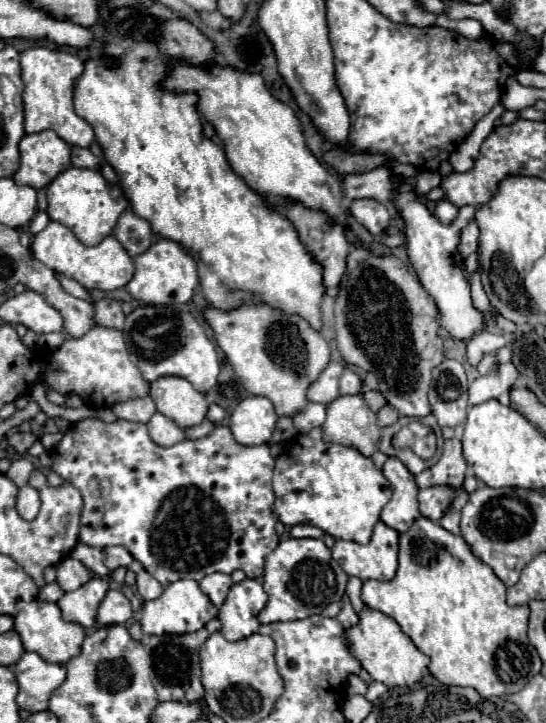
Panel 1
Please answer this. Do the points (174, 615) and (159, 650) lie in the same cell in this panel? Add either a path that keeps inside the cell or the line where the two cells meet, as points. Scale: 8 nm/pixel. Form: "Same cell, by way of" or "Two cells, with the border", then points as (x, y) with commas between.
Two cells, with the border (139, 622), (141, 623), (142, 631), (148, 635), (183, 635), (184, 633), (199, 631), (208, 621), (218, 616)

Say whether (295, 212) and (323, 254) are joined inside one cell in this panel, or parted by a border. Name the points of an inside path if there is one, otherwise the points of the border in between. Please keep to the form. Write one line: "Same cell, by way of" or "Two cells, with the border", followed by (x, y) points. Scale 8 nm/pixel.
Same cell, by way of (310, 243), (322, 254)

